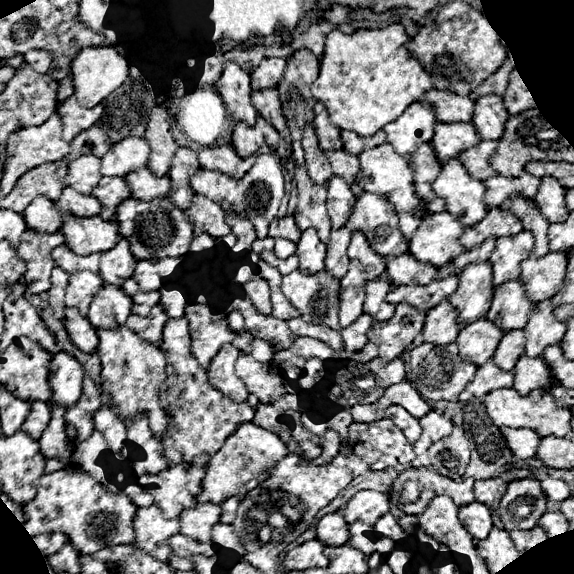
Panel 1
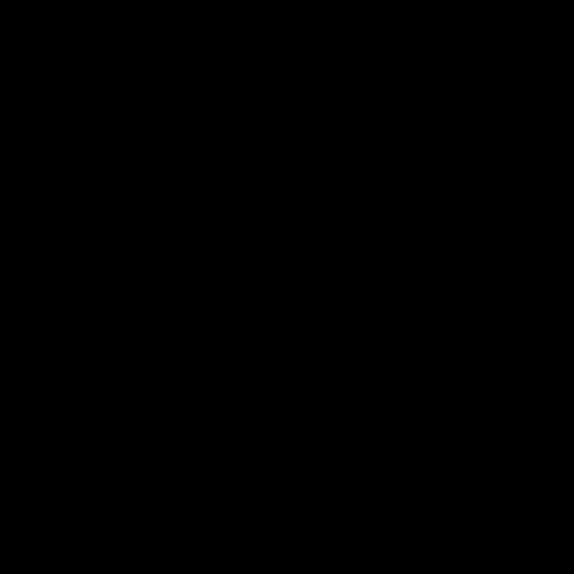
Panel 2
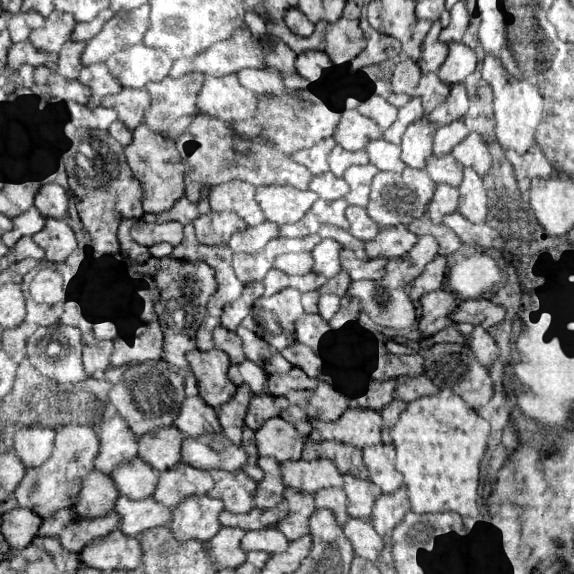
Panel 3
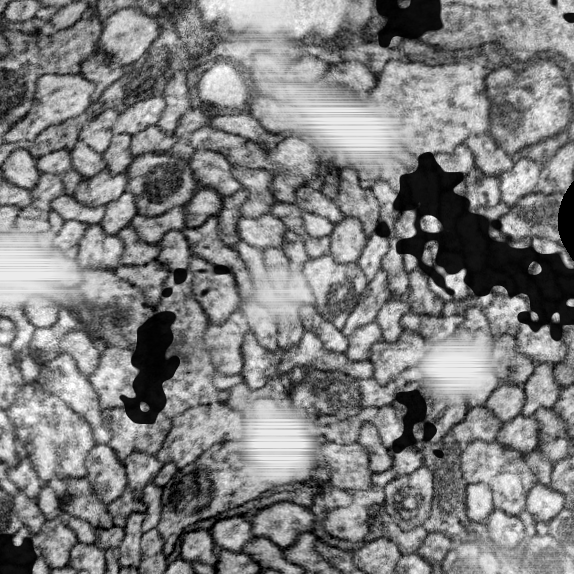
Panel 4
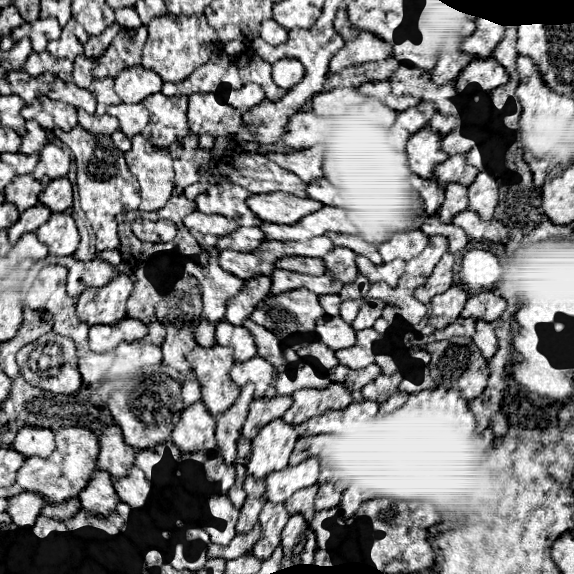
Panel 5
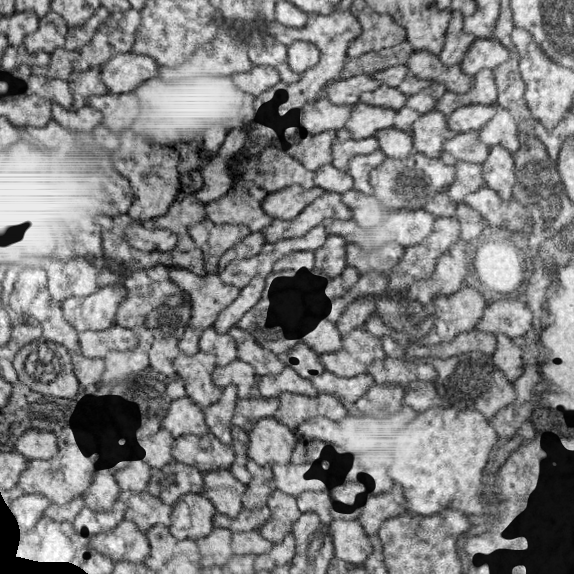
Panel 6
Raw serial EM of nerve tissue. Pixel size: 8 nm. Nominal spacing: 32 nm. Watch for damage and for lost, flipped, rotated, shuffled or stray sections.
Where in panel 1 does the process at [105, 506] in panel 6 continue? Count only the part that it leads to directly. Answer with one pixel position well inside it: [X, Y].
[531, 374]

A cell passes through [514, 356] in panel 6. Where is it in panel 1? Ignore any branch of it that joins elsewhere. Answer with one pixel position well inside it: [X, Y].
[270, 71]

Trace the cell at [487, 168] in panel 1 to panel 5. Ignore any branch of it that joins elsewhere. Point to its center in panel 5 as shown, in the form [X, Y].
[298, 502]

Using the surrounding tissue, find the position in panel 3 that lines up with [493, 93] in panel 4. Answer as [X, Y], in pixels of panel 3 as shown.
[444, 517]

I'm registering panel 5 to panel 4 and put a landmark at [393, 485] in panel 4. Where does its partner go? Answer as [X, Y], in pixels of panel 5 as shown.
[70, 347]

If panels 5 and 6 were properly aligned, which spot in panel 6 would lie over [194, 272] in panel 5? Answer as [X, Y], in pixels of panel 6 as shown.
[190, 284]

